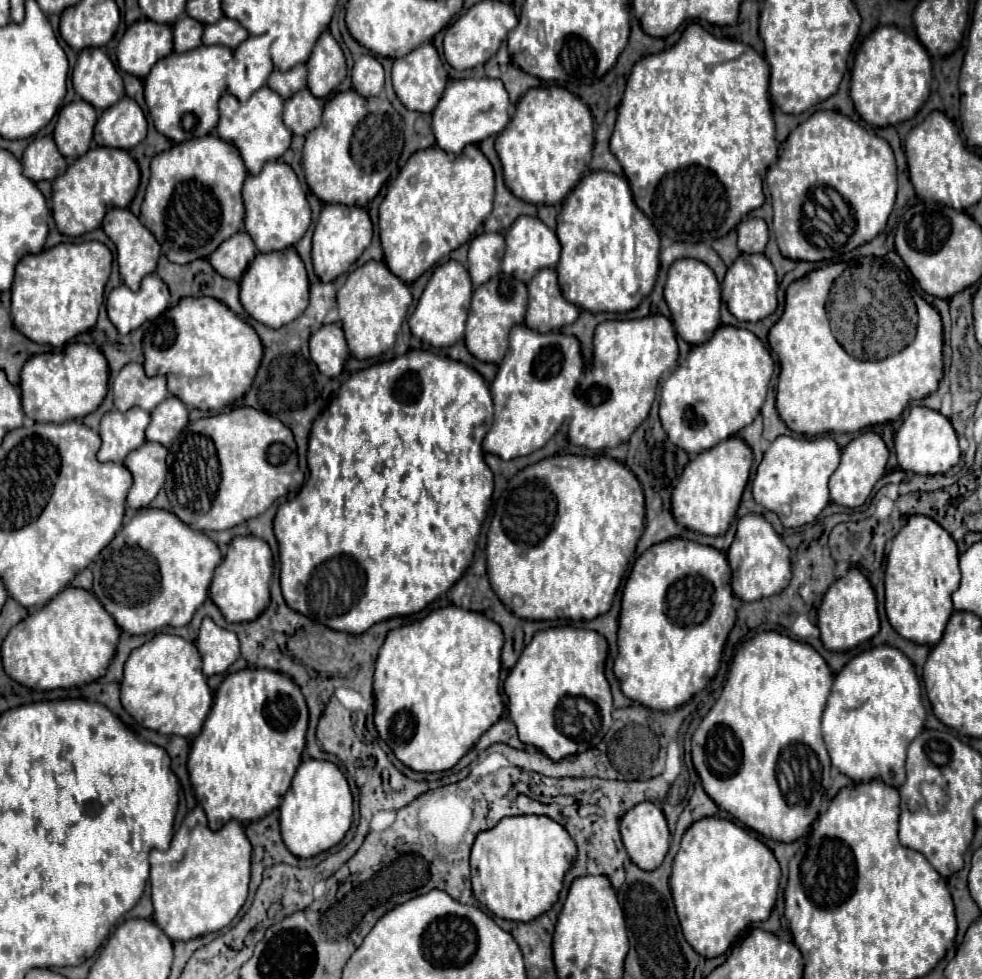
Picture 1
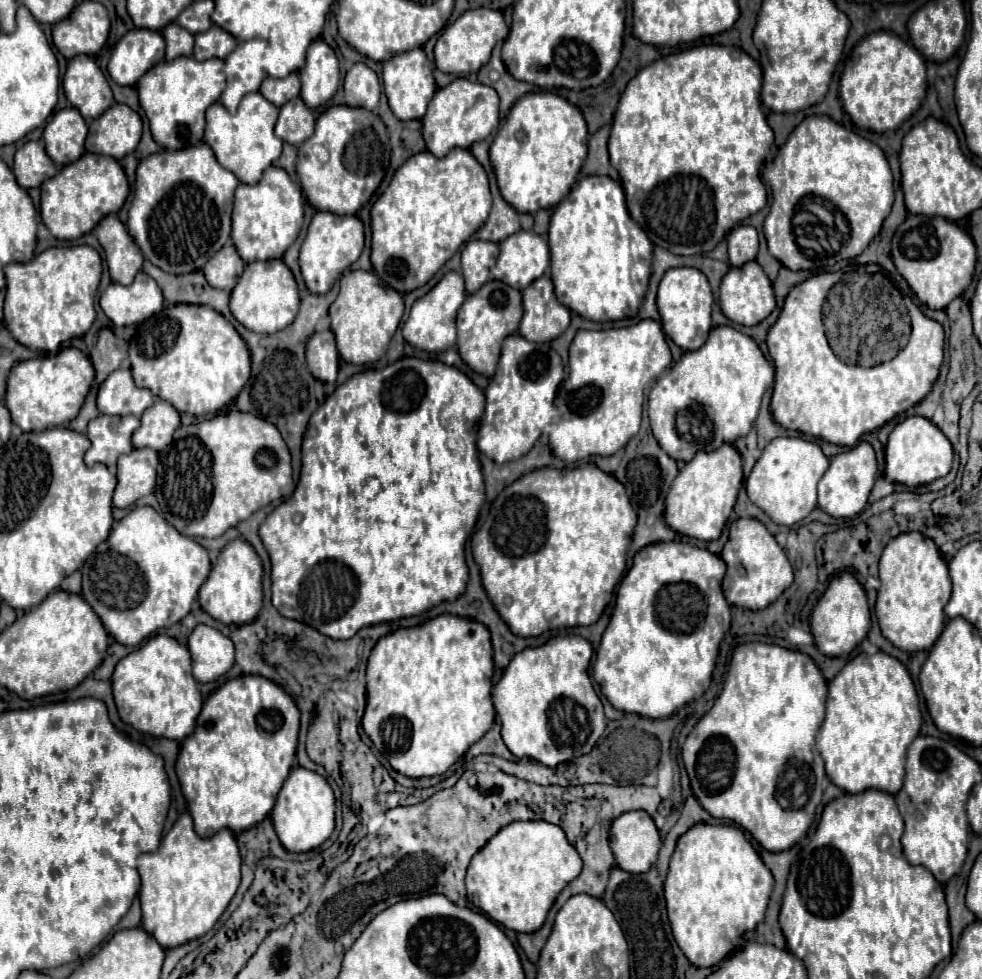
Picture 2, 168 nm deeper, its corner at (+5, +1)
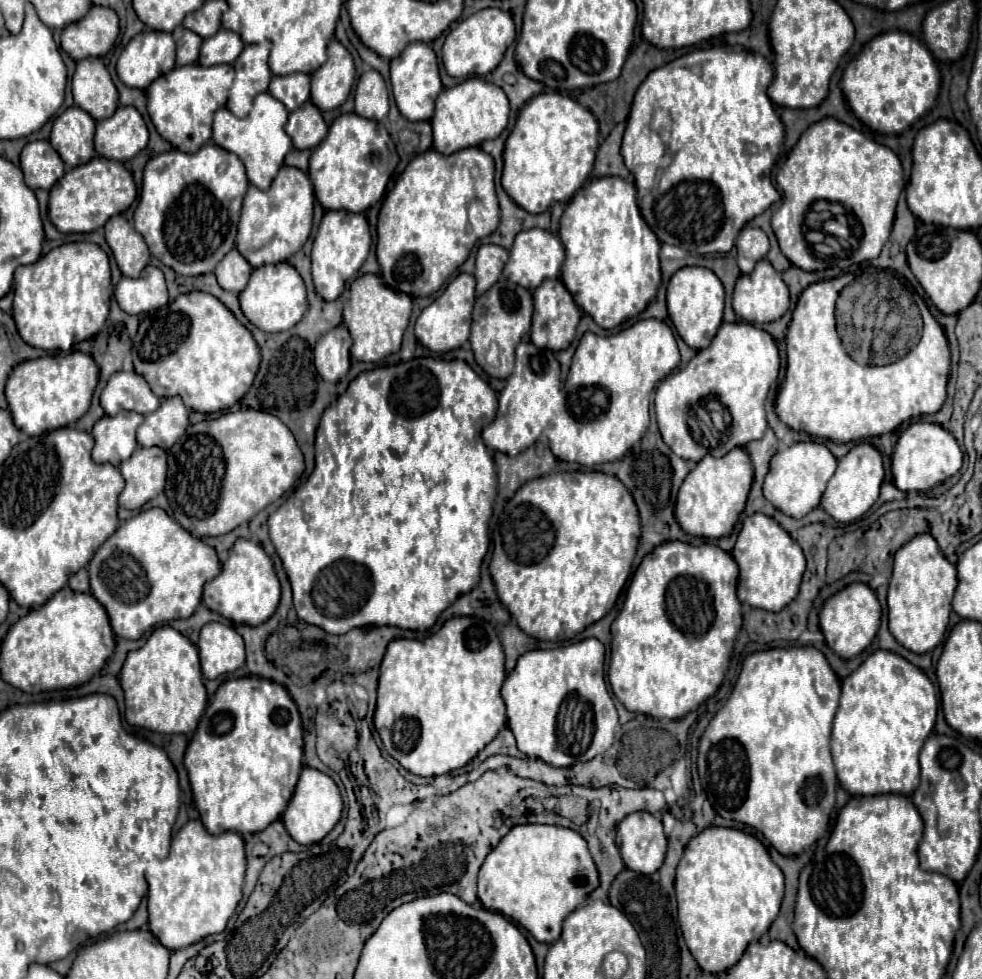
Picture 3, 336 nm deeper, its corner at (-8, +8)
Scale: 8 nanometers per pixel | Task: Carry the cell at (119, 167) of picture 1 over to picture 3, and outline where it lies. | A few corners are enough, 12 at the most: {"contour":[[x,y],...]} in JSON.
{"contour":[[93,158],[49,192],[59,232],[93,232],[137,196],[131,172]]}

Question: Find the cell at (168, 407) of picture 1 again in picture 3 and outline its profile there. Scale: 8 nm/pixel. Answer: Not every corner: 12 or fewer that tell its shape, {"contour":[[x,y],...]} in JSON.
{"contour":[[179,396],[137,428],[137,444],[169,450],[189,426]]}

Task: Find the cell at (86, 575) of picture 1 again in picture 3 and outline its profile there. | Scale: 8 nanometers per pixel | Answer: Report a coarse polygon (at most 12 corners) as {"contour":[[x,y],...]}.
{"contour":[[85,568],[69,578],[69,588],[89,592],[89,574]]}

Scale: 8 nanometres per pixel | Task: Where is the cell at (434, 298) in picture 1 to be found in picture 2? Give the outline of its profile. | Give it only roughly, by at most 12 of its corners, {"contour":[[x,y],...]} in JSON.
{"contour":[[448,271],[414,301],[402,327],[430,353],[456,343],[464,277]]}

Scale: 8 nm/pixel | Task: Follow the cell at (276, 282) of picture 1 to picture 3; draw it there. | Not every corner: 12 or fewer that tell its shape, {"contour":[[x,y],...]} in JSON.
{"contour":[[287,264],[255,268],[239,294],[263,332],[293,328],[307,310],[305,284]]}

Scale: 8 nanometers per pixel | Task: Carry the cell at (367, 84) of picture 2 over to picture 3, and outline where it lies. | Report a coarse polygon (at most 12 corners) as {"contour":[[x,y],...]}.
{"contour":[[369,70],[357,82],[355,114],[381,122],[387,86]]}

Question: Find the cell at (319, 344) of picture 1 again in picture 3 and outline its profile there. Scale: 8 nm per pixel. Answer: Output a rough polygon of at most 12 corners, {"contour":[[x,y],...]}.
{"contour":[[339,324],[317,340],[319,376],[339,382],[349,372],[349,330]]}

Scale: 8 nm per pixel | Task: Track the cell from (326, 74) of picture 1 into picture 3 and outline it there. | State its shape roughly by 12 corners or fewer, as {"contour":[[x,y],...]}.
{"contour":[[339,40],[311,76],[311,102],[339,108],[355,82],[355,64]]}

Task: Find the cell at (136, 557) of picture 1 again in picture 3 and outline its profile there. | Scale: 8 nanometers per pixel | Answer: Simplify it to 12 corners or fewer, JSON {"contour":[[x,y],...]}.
{"contour":[[161,508],[95,552],[115,636],[189,618],[217,552]]}

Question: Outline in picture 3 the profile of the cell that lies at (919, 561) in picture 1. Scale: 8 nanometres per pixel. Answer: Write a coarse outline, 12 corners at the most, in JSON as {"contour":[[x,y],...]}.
{"contour":[[931,534],[895,554],[889,632],[915,654],[939,646],[957,570]]}

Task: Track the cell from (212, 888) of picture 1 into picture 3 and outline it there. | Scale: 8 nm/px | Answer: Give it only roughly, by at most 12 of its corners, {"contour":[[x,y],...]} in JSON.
{"contour":[[199,820],[147,868],[149,930],[171,952],[223,932],[245,844]]}

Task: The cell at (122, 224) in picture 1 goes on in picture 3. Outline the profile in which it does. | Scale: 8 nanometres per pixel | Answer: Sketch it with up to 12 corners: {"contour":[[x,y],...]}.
{"contour":[[113,216],[105,240],[123,276],[139,276],[151,254],[143,236]]}

